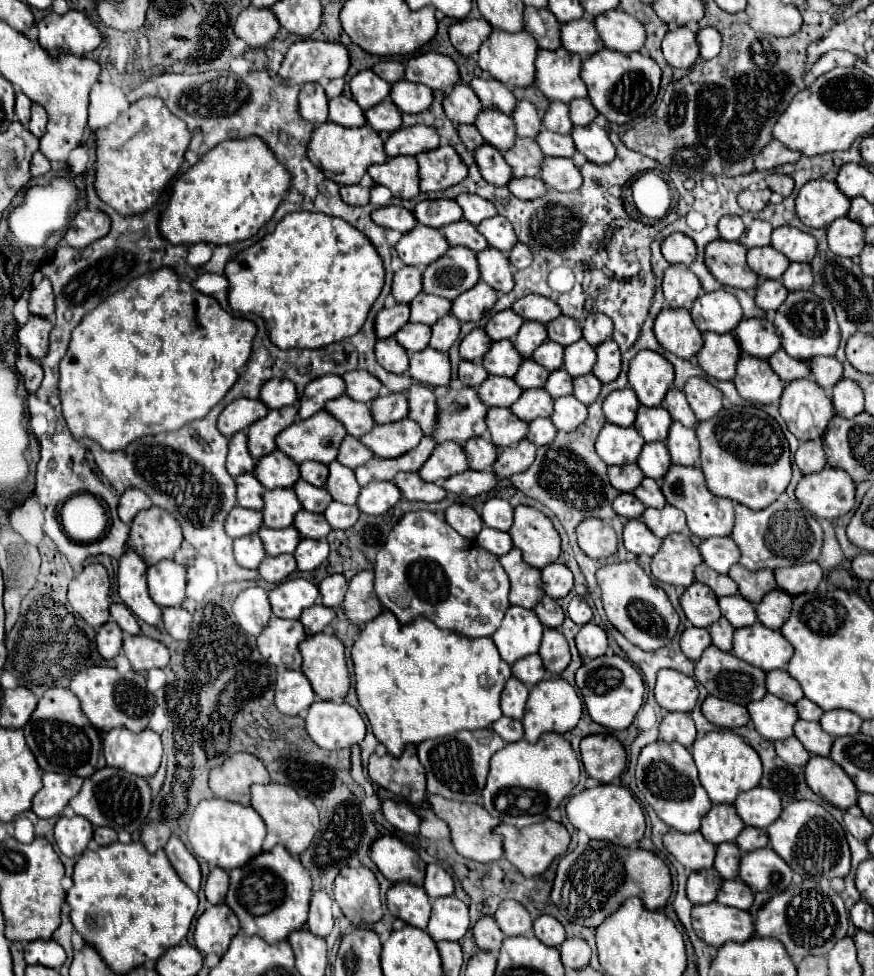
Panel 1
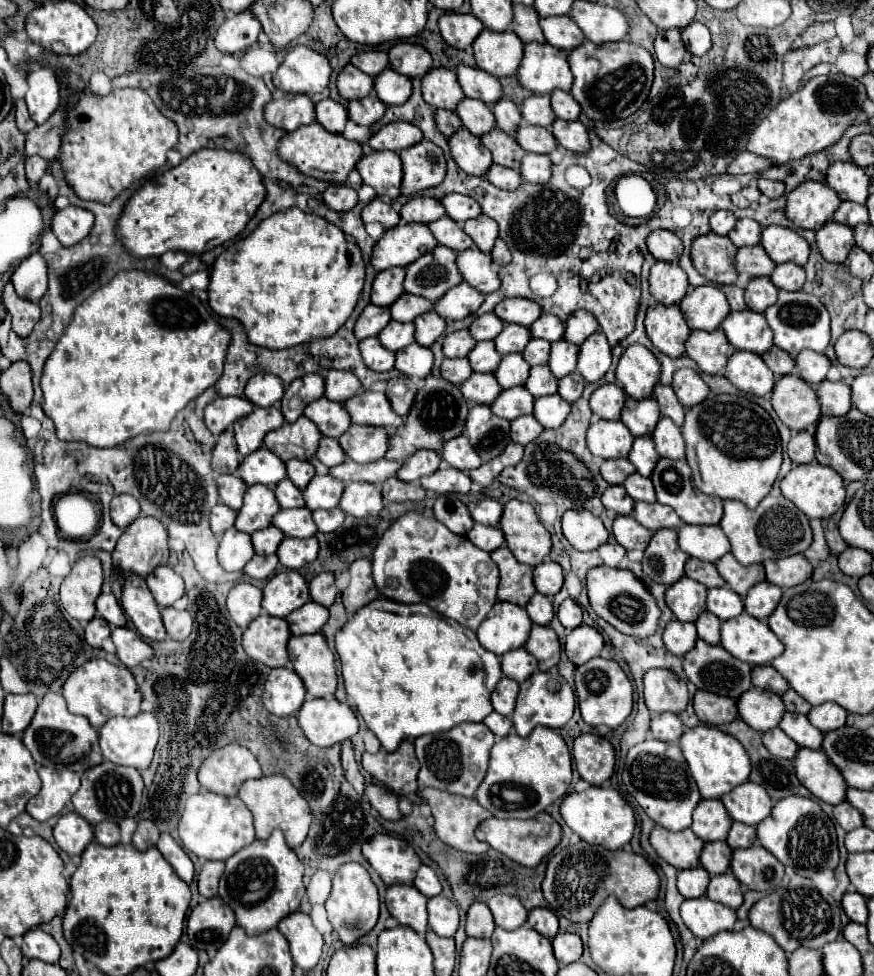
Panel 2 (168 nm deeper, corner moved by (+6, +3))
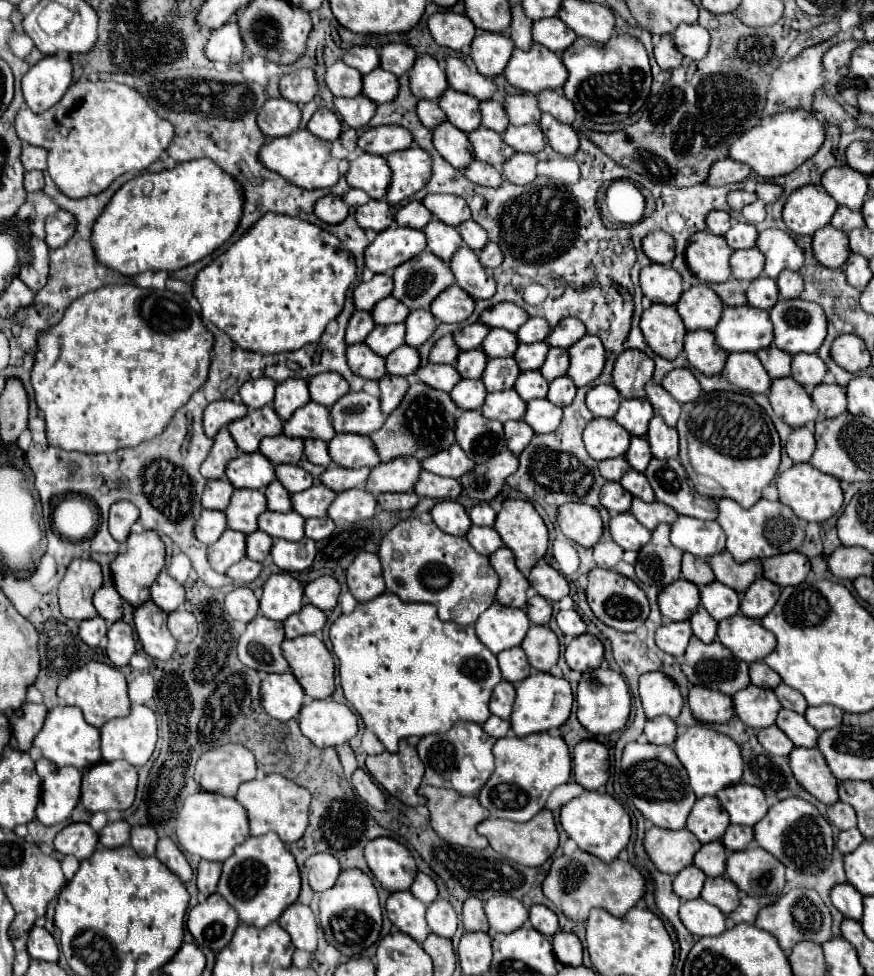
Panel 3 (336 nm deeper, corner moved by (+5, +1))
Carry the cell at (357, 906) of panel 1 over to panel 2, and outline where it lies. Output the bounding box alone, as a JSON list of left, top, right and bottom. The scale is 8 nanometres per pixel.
[325,863,379,945]

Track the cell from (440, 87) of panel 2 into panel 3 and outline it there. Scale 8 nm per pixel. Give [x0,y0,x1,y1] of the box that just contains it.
[410,55,448,101]

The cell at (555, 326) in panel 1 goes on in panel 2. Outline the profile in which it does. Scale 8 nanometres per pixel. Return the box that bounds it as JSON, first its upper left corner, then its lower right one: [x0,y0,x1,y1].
[529,315,565,341]

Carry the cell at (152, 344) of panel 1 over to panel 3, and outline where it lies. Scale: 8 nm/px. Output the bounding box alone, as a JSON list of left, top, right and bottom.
[32,283,214,453]

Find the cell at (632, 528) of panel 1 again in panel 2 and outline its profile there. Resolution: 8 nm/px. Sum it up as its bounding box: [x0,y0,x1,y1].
[613,515,651,549]

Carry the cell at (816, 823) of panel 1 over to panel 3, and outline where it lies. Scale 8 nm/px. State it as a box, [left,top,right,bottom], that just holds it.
[754,797,834,875]

